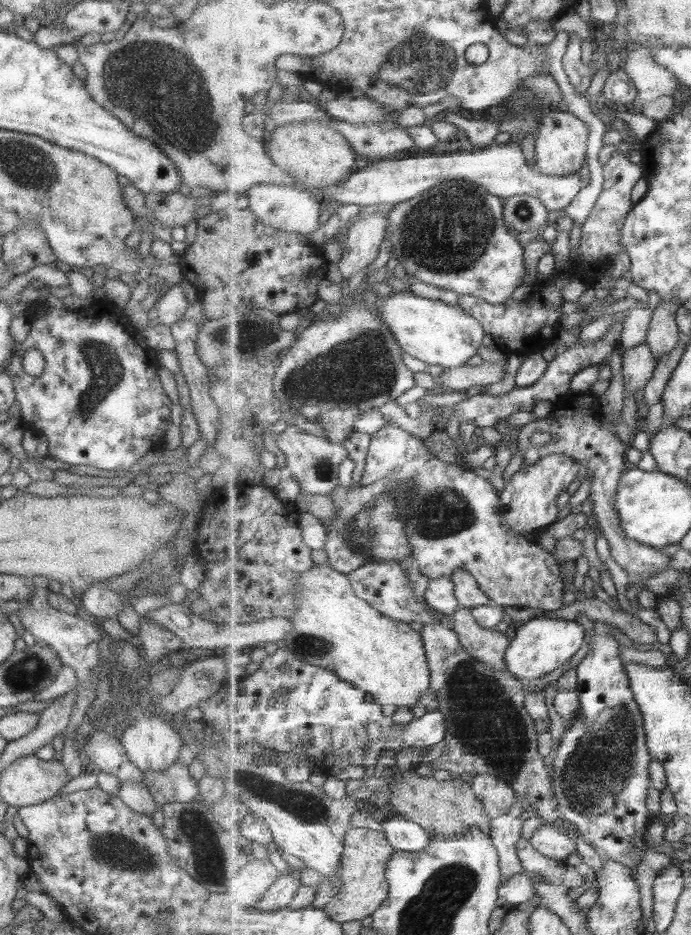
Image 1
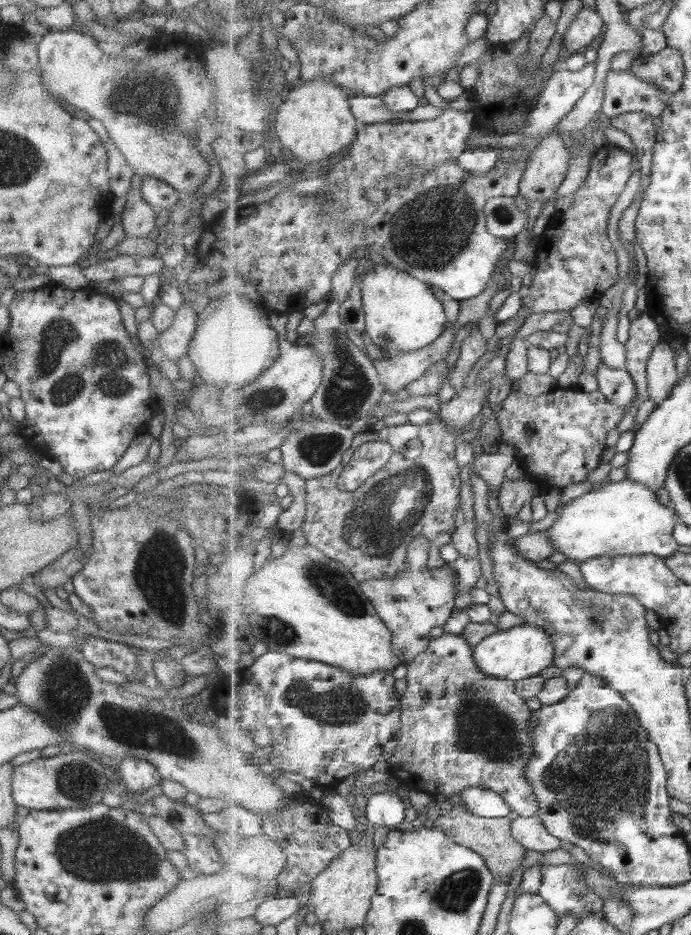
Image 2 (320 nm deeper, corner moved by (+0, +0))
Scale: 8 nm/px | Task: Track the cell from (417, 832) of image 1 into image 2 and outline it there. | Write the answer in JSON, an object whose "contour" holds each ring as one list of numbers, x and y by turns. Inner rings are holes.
{"contour":[[395,793,369,795,366,806,365,823,369,828,388,826,400,829,405,820,405,804]]}

